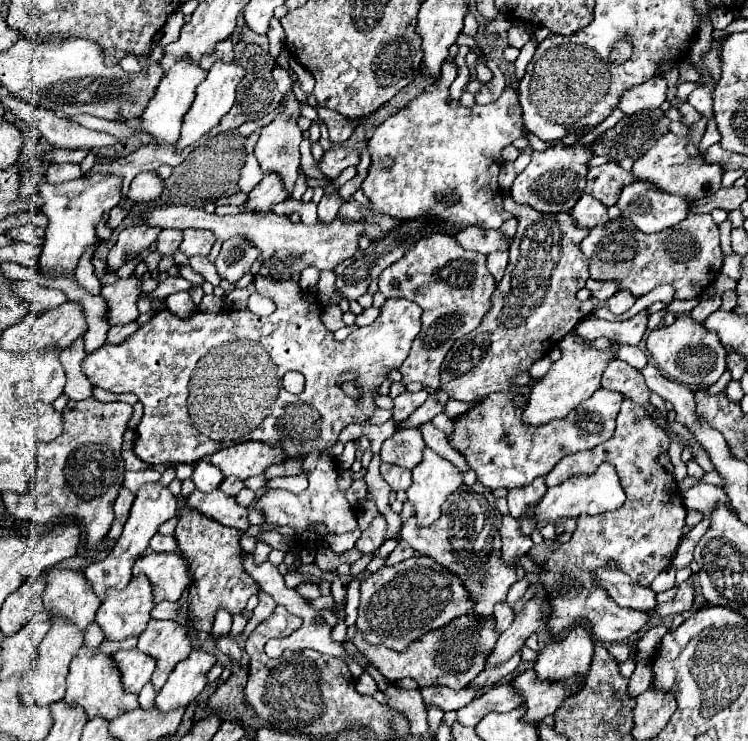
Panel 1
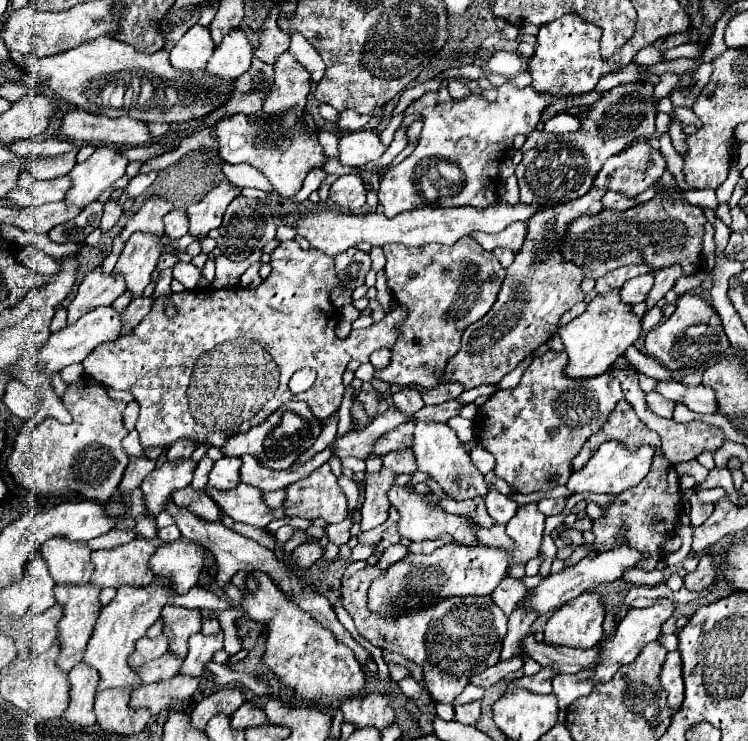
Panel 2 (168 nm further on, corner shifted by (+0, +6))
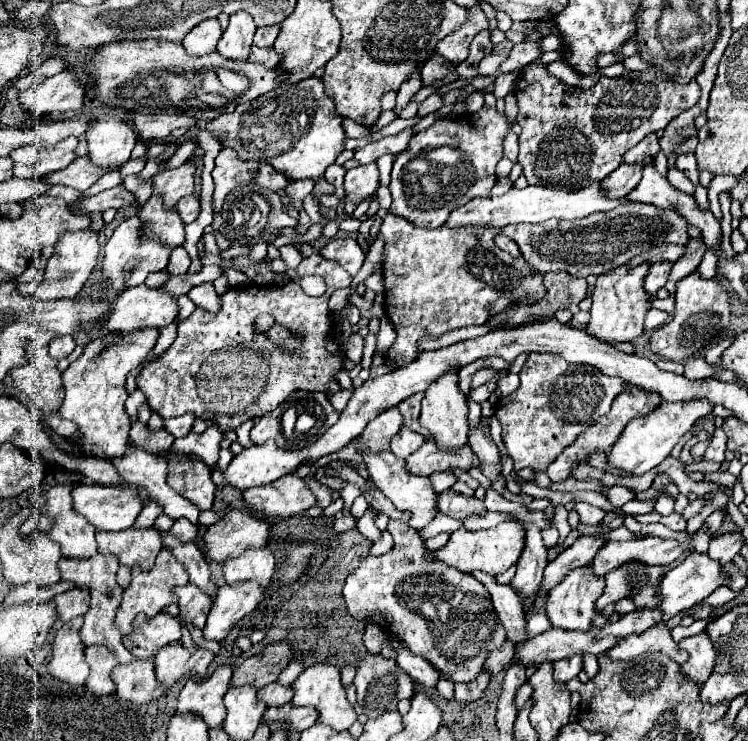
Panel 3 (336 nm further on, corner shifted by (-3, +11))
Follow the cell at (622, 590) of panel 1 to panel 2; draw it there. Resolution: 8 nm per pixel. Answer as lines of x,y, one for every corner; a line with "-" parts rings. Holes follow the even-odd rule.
495,523
491,529
475,527
475,537
477,537
477,541
483,543
483,545
493,545
493,547
511,551
511,537
507,537
503,525
497,525
497,523

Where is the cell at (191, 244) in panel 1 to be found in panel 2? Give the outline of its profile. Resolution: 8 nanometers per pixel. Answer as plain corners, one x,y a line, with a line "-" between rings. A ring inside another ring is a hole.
221,181
215,189
211,189
199,203
187,209
189,215
189,233
191,235
207,235
211,229
221,225
221,217
227,205
241,195
241,189
229,181

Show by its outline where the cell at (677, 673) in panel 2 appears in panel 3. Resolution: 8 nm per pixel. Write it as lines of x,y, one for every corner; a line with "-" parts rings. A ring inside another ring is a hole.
698,634
698,636
684,638
678,642
678,646
684,652
688,652
686,664
680,664
682,674
694,680
694,684
704,684
714,668
714,656
716,656
716,650
712,648
712,642
708,640
708,636

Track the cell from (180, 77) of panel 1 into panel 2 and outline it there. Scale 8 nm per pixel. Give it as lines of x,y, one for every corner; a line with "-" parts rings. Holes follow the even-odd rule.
193,25
171,49
171,65
185,73
201,71
205,69
213,49
215,43
209,29
203,25

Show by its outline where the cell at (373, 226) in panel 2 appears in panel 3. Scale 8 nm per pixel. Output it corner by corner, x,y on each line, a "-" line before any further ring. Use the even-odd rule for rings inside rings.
594,182
588,188
582,188
578,192
564,192
564,190
550,190
550,188
540,188
540,186
526,186
524,190
512,188
504,196
490,196
490,198
474,198
468,204
454,208
450,212
448,220
444,222
446,228
462,228
462,226
494,226
502,228
508,224
518,224
518,222
544,222
548,218
564,218
564,220
576,220
584,218
592,212
606,212
618,206
620,202
626,200
608,200
600,194
600,182

